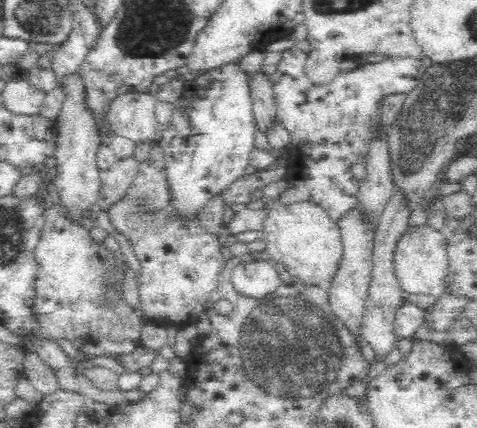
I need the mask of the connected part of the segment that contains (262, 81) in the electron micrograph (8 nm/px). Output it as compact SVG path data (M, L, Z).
M257 68L257 72L254 74L247 73L245 79L247 79L247 89L249 89L255 124L261 131L265 131L265 126L275 115L273 81L260 68Z

